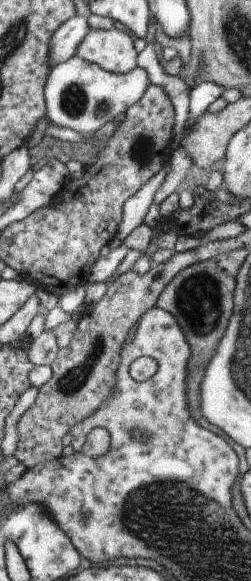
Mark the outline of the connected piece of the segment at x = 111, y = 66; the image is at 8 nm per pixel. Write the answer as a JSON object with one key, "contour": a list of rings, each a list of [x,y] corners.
{"contour":[[[91,29],[87,38],[80,44],[77,55],[86,61],[97,63],[101,68],[107,69],[109,72],[124,75],[137,68],[139,51],[136,48],[136,41],[131,38],[131,34],[127,34],[123,30],[111,29],[106,31]]]}

